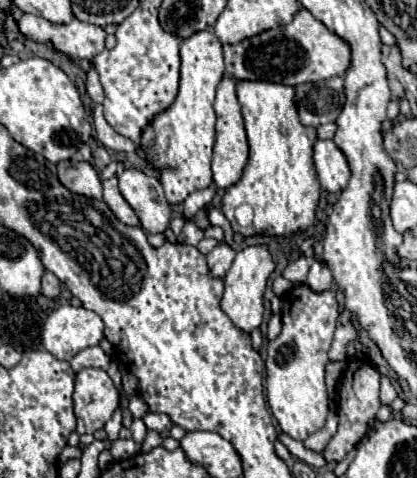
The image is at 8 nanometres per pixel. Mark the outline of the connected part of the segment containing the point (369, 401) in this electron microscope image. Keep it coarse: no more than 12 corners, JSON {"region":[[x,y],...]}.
{"region":[[349,362],[337,410],[339,430],[323,452],[341,462],[375,418],[377,368]]}

